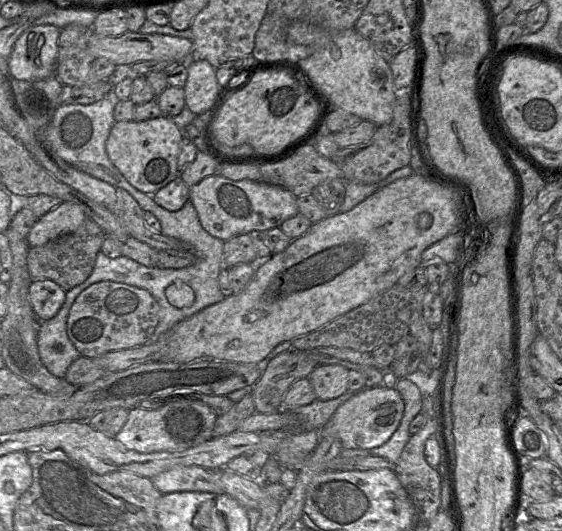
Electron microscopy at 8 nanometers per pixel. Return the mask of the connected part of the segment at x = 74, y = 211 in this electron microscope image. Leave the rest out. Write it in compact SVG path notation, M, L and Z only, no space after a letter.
M62 202L41 216L29 231L29 247L37 247L66 234L77 231L87 219L83 207L75 202Z

